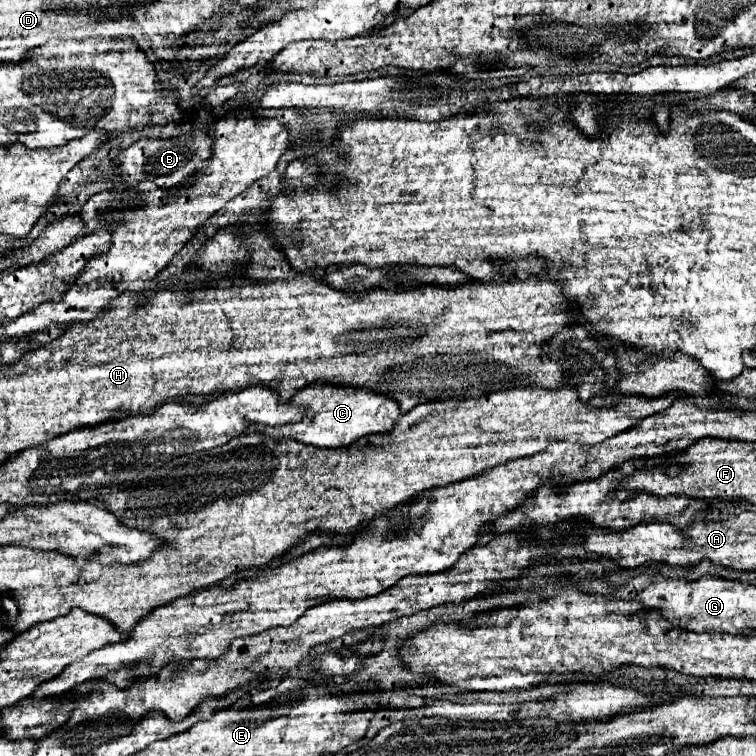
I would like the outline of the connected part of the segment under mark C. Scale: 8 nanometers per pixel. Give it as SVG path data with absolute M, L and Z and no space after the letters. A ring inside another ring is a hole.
M313 383L301 389L291 403L299 403L307 409L307 419L301 423L281 425L281 427L253 427L253 431L269 435L273 439L291 437L299 443L315 445L315 447L349 447L351 443L359 441L361 437L373 435L373 433L387 433L391 427L395 427L399 415L403 415L399 403L383 393L375 393L369 389L353 389L353 387L339 387L331 383Z

